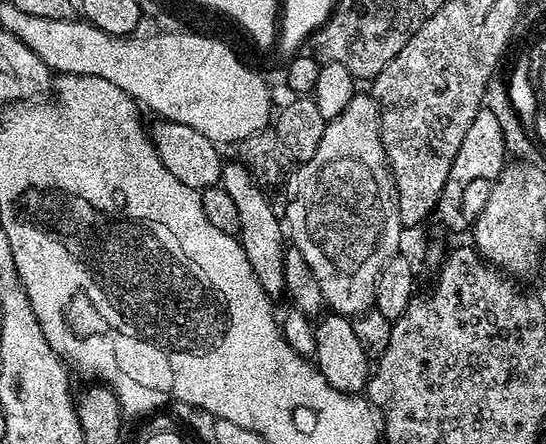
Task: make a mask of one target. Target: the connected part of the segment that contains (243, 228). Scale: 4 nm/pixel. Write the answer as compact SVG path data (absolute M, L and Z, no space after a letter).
M240 160L226 161L221 168L219 183L233 198L239 212L239 232L236 237L241 243L243 252L247 252L247 260L251 260L251 268L255 272L255 280L263 288L263 292L271 300L281 298L285 285L283 284L283 256L287 249L287 238L283 233L283 222L273 211L270 195L255 184L251 172Z

